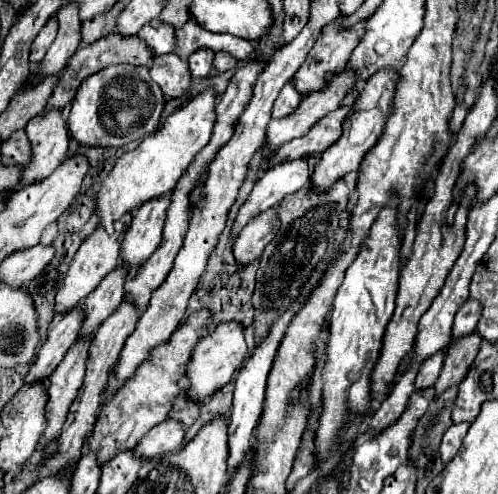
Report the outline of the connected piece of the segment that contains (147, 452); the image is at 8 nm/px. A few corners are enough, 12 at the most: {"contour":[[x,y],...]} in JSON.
{"contour":[[166,419],[132,449],[140,459],[180,449],[182,425]]}

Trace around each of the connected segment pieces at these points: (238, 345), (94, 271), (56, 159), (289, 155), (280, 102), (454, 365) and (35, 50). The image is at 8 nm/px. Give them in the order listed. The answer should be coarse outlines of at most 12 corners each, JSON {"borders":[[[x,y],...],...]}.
{"borders":[[[220,323],[194,347],[190,399],[204,401],[248,359],[244,329]],[[100,227],[80,245],[54,313],[80,305],[118,267],[118,231]],[[62,111],[26,125],[32,157],[14,191],[42,181],[68,157]],[[340,105],[304,137],[292,139],[268,165],[326,151],[342,135],[352,107]],[[290,83],[274,101],[272,117],[290,115],[298,107],[300,93]],[[478,331],[452,339],[435,398],[466,377],[480,349]],[[54,19],[40,29],[30,45],[30,63],[40,63],[56,37]]]}

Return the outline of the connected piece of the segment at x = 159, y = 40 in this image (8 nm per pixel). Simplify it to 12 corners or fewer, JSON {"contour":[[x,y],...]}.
{"contour":[[150,21],[138,39],[152,57],[174,51],[174,27]]}

